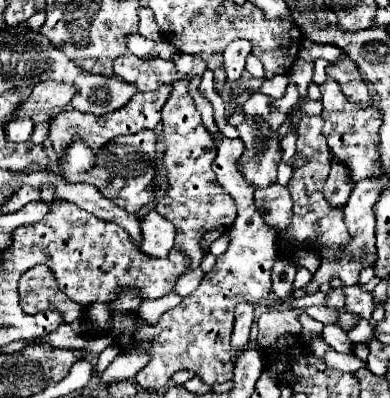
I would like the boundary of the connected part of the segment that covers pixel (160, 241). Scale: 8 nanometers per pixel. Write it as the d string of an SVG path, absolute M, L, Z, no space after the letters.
M149 212L141 220L141 232L143 232L143 240L139 246L141 252L155 258L169 256L173 248L173 238L175 238L175 226L169 220L165 220L157 212Z

